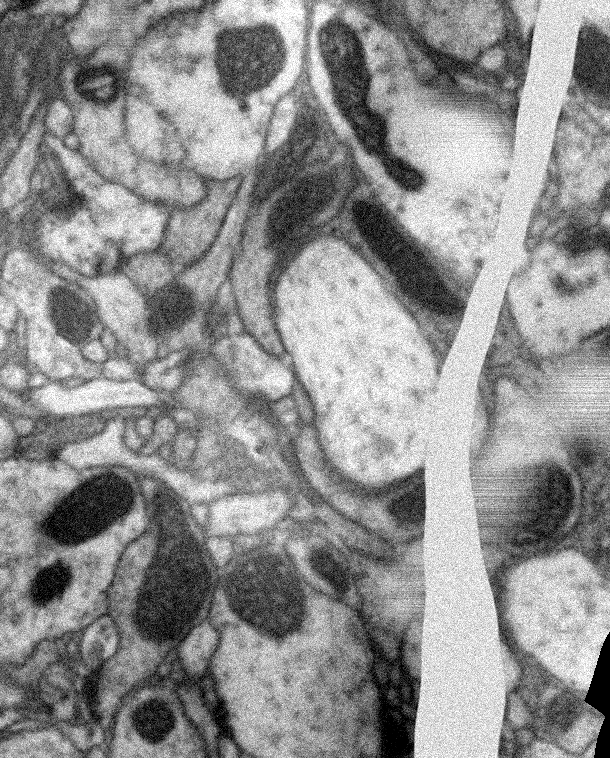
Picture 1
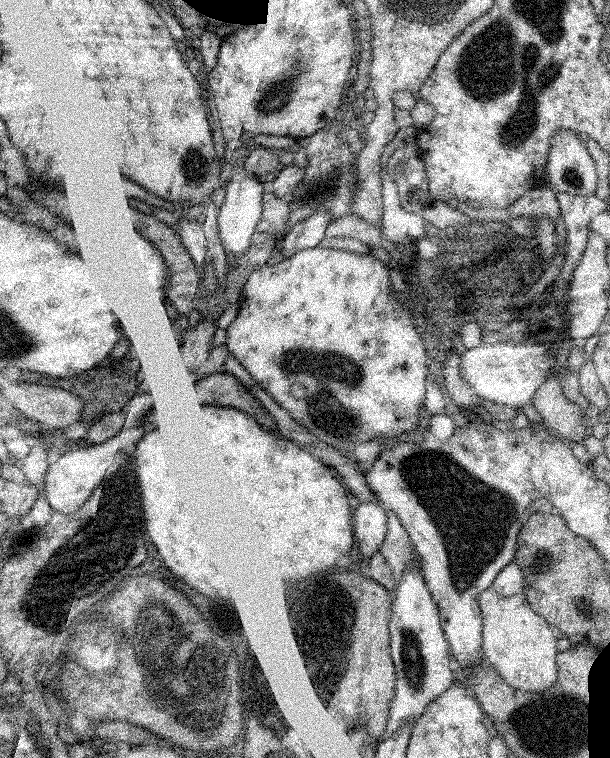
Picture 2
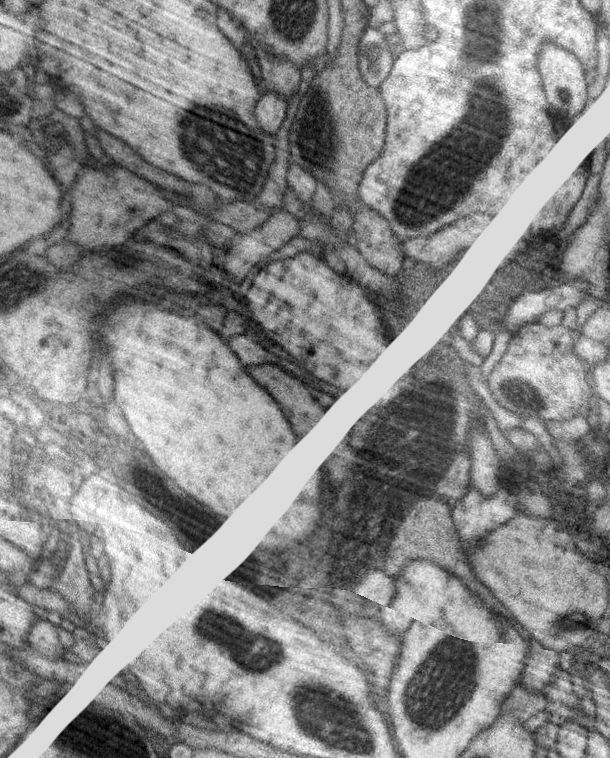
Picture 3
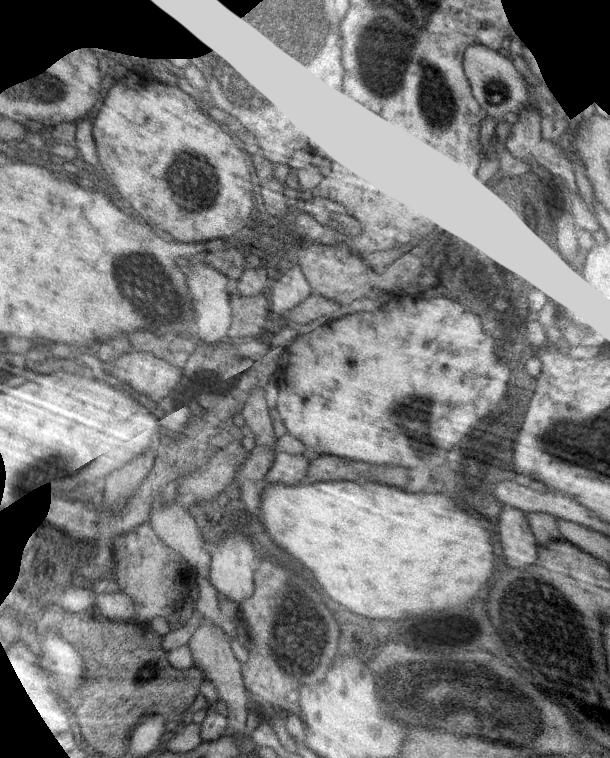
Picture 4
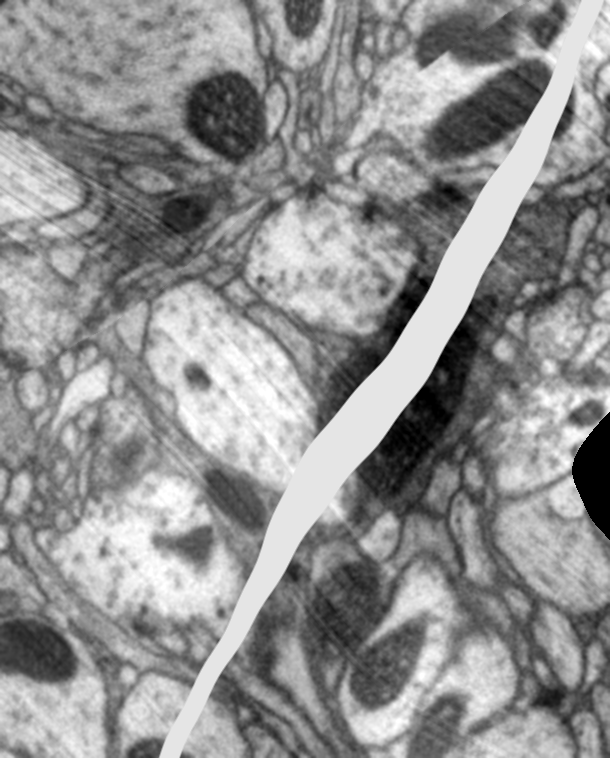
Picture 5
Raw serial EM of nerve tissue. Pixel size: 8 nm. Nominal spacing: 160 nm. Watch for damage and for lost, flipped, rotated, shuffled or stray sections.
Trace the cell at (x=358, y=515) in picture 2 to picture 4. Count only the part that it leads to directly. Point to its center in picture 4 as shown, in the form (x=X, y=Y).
(x=513, y=530)

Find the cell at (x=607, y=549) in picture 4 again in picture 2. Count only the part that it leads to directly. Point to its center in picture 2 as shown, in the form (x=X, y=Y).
(x=397, y=549)

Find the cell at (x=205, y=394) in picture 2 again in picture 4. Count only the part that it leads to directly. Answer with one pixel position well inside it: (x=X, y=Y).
(x=328, y=468)

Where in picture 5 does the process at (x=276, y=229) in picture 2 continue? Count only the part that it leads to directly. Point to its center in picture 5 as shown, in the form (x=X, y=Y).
(x=272, y=157)

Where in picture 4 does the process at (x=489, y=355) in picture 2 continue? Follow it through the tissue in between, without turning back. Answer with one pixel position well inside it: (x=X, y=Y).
(x=609, y=270)

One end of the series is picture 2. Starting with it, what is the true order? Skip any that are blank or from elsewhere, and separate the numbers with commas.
2, 4, 5, 3, 1

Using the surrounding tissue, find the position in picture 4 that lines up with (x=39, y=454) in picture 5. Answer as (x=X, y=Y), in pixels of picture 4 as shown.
(x=235, y=678)

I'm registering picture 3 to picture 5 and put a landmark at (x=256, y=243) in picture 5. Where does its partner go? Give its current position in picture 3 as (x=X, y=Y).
(x=246, y=292)

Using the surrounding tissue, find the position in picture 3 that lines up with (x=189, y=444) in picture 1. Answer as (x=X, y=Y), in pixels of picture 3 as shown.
(x=363, y=288)

